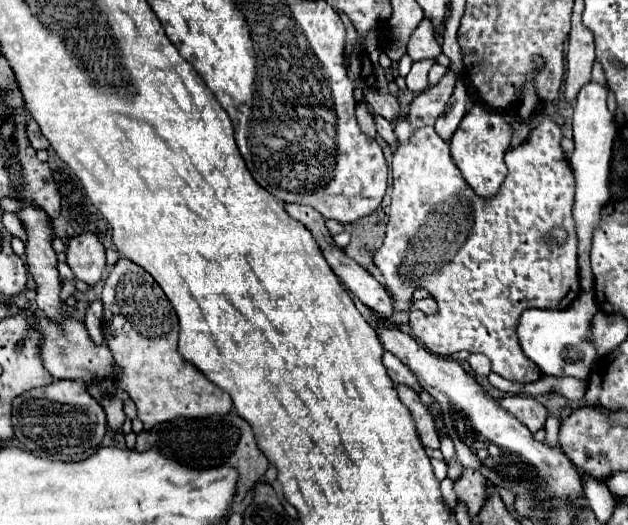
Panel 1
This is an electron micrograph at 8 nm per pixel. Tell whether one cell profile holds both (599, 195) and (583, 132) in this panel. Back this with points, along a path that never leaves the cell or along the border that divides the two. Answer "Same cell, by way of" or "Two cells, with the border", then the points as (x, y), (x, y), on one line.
Same cell, by way of (593, 189)

